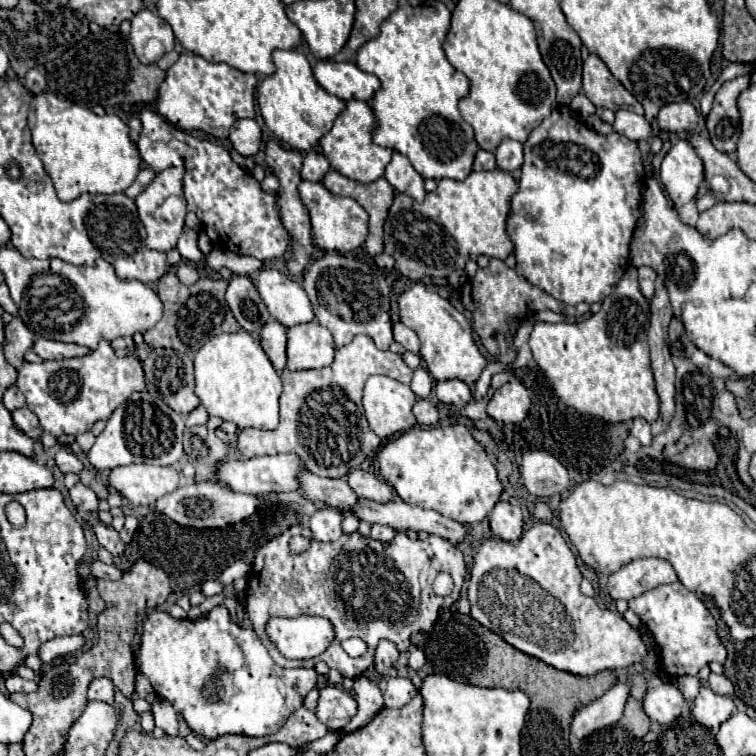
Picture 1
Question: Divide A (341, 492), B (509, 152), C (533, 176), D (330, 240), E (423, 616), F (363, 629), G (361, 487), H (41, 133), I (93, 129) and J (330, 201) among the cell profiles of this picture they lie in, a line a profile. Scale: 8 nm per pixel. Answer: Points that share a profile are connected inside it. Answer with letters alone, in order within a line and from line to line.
A
B
C
D J
E F
G
H I

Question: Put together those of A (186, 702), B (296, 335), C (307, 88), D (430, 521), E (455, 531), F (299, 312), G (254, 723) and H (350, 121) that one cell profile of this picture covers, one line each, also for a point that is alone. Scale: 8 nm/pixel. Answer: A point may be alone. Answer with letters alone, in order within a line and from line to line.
A G
B
C
D E
F
H

